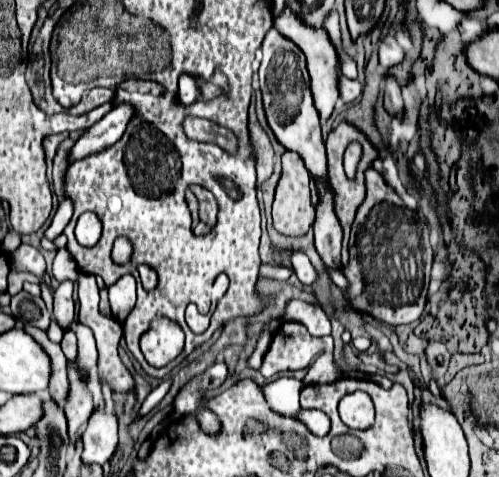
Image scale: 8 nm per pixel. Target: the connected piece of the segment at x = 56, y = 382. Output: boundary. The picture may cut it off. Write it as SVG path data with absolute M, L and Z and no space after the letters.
M24 324L24 330L42 346L42 350L48 354L50 358L50 396L52 400L56 400L60 406L66 402L66 394L68 394L68 376L66 376L66 356L60 350L60 344L50 342L50 338L46 336L46 332L42 332L40 328L32 326L32 324Z

